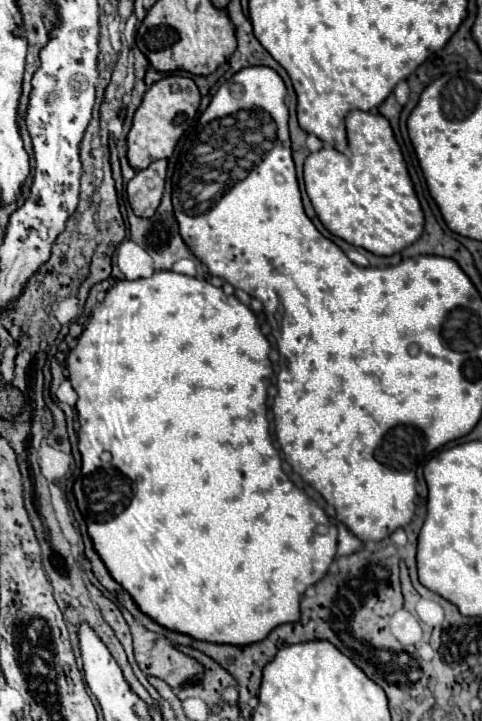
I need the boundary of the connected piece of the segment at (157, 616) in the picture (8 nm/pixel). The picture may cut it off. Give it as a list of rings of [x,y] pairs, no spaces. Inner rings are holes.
[[[155,271],[147,279],[119,281],[113,285],[97,313],[91,315],[89,325],[77,341],[77,347],[69,351],[67,371],[73,389],[77,391],[77,421],[79,421],[79,453],[81,473],[73,483],[73,495],[77,507],[87,523],[87,533],[93,541],[97,555],[103,559],[109,575],[131,595],[137,607],[155,623],[189,635],[197,641],[247,645],[265,639],[277,625],[299,621],[299,601],[307,587],[315,585],[329,569],[337,549],[337,529],[329,525],[325,511],[309,499],[299,487],[295,487],[281,469],[281,459],[269,437],[267,421],[267,387],[271,383],[271,345],[263,337],[255,315],[235,295],[225,295],[223,289],[213,287],[205,279],[179,275],[173,271]],[[109,451],[113,461],[107,473],[99,455]],[[121,483],[129,487],[123,491]],[[167,555],[183,555],[183,567],[167,567]]]

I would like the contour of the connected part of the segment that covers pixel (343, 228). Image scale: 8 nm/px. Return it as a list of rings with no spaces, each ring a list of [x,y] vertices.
[[[349,111],[345,117],[351,157],[323,147],[305,159],[303,181],[323,227],[375,255],[395,255],[423,233],[423,211],[413,191],[401,149],[383,115]]]

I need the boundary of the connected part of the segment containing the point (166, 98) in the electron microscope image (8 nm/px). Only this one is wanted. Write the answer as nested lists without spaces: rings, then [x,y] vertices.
[[[171,75],[171,77],[165,77],[157,83],[153,83],[145,91],[141,105],[137,107],[137,111],[133,115],[133,123],[131,123],[131,129],[127,135],[129,165],[135,171],[141,171],[157,159],[171,157],[179,137],[185,133],[185,129],[195,119],[199,103],[201,103],[201,95],[197,91],[197,85],[189,77]]]

